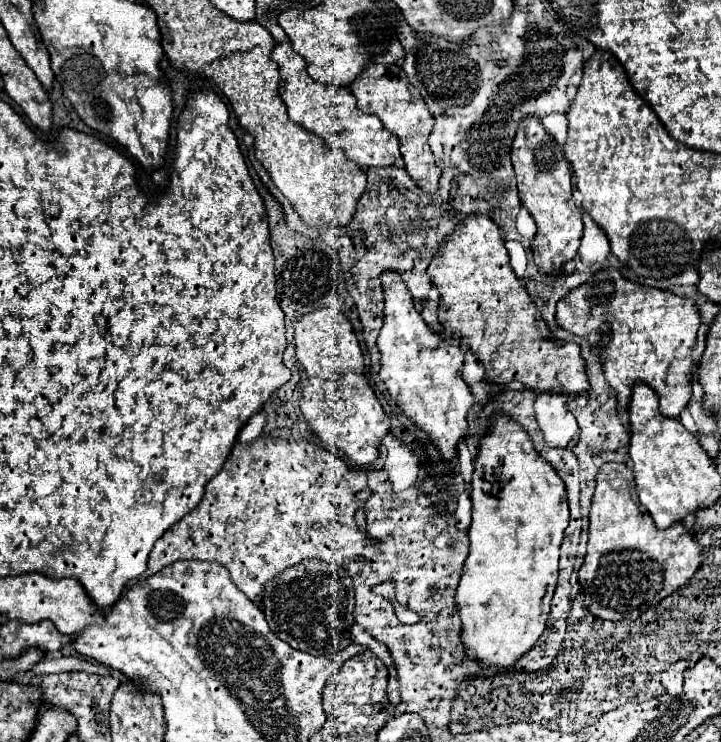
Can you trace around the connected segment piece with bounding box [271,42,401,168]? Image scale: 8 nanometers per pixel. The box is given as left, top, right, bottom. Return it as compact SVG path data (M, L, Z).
M281 42L273 48L271 60L279 64L279 96L287 106L287 114L293 122L321 136L327 144L341 148L347 158L359 166L391 166L399 154L399 140L385 130L383 122L373 114L365 114L355 106L355 96L347 86L321 84L311 80L305 70L305 60L291 48L289 42Z

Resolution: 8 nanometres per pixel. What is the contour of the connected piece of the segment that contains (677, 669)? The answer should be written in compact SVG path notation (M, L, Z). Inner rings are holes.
M679 660L675 664L671 664L667 670L661 672L661 682L667 688L667 694L677 698L681 694L683 688L683 672L689 666L689 660Z

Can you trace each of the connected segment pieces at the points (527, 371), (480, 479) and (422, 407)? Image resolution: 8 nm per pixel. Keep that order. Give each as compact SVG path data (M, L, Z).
M467 216L433 256L427 272L441 294L439 322L467 340L485 366L485 380L503 386L517 380L539 394L585 394L589 390L581 348L573 342L555 344L543 340L549 328L523 282L515 276L499 226L491 218Z
M495 412L491 416L489 428L485 438L479 442L479 454L475 458L475 472L473 472L473 482L471 482L471 500L473 500L473 522L469 528L469 538L471 538L471 548L469 548L469 558L463 566L463 576L457 588L457 606L459 606L459 614L463 620L463 644L467 648L467 652L473 652L477 656L477 660L481 664L495 664L495 666L513 666L527 650L533 648L533 644L539 640L539 636L545 630L545 622L549 616L549 604L555 592L555 584L557 584L557 562L559 562L559 546L563 540L563 530L567 528L569 522L569 508L567 508L567 492L565 492L565 482L559 478L559 474L555 472L555 468L539 456L539 452L535 450L527 430L523 426L519 426L513 418L509 418L507 414Z
M383 270L381 284L385 294L385 316L377 338L381 352L379 378L401 410L415 420L421 430L429 432L441 456L451 460L459 440L467 434L467 412L473 406L473 394L461 378L465 354L461 352L459 340L447 340L425 324L399 272Z

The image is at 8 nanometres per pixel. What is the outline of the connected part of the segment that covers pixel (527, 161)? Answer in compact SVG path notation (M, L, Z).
M527 116L515 132L511 144L511 160L517 174L517 188L523 206L531 212L537 234L533 242L533 258L541 272L557 276L559 268L577 256L579 242L583 236L581 210L573 200L571 168L563 156L561 146L549 136L537 116Z

